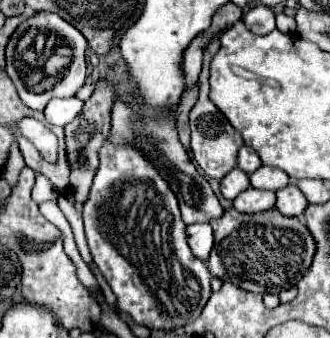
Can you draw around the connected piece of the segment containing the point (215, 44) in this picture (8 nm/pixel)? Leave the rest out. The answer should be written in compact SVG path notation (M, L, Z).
M215 37L215 39L211 39L211 43L205 49L203 69L201 69L201 75L199 75L199 99L189 113L189 127L191 127L191 151L193 151L195 161L205 171L205 175L219 181L237 165L237 151L243 147L243 139L231 127L227 117L209 99L209 63L215 57L217 51L219 51L219 39Z

